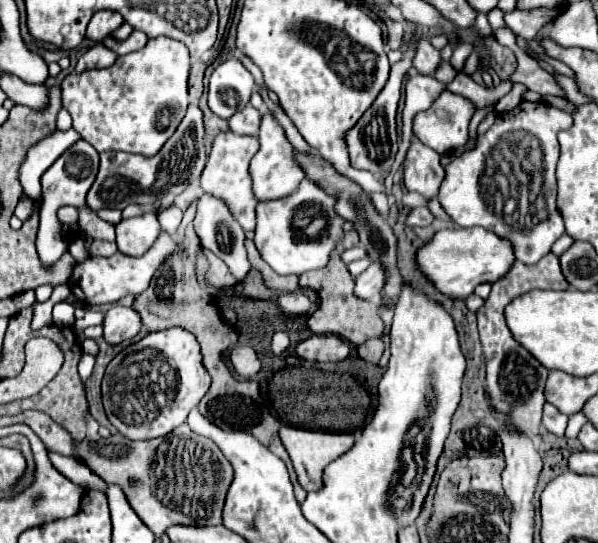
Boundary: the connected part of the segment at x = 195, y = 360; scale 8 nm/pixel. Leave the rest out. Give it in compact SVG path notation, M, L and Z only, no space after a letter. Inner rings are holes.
M182 329L154 331L120 351L102 381L102 403L112 425L128 439L156 439L182 425L192 407L210 389L210 375L202 365L200 343Z

